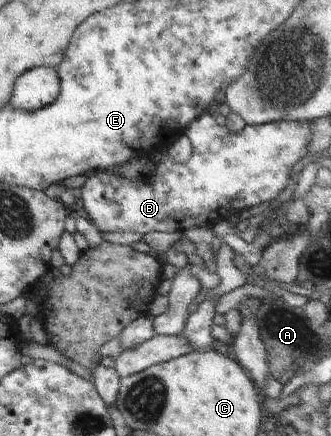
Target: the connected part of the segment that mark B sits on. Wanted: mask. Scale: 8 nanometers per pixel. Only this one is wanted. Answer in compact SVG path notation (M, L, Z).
M213 110L207 111L196 118L185 132L192 144L192 154L187 163L175 162L167 148L159 150L163 158L156 164L154 176L145 180L130 180L123 175L98 171L88 177L81 187L83 206L102 233L129 231L142 236L151 231L180 231L183 234L206 231L215 223L227 220L234 211L239 215L244 208L273 200L286 188L290 181L291 168L308 153L314 122L287 119L262 125L247 124L239 133L235 133L225 125L217 124Z

